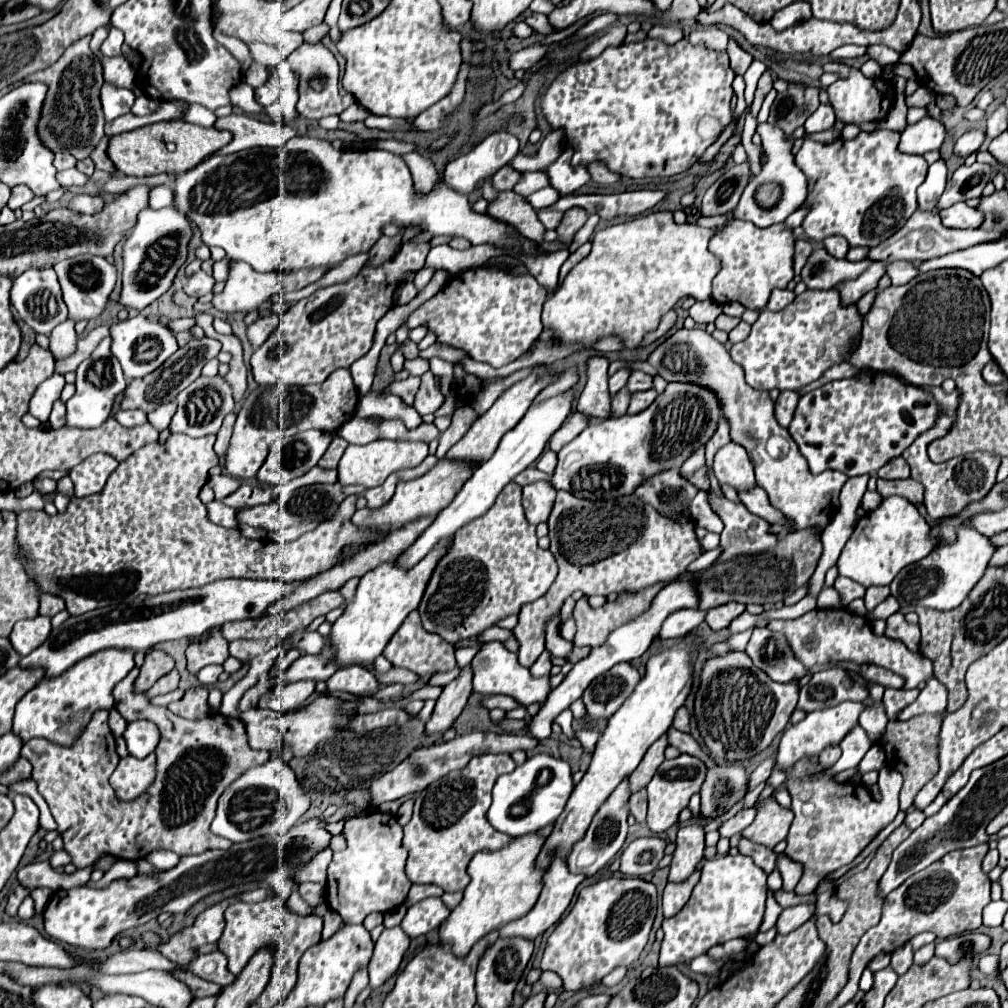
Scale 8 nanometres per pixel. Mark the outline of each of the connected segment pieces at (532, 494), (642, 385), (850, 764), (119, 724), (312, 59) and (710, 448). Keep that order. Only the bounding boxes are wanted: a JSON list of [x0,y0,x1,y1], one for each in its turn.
[[522,482,556,524],[626,370,654,392],[816,726,872,776],[110,708,128,738],[288,44,344,120],[705,418,730,471]]

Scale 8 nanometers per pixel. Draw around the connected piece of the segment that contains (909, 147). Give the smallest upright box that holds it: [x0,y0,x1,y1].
[898,116,946,154]

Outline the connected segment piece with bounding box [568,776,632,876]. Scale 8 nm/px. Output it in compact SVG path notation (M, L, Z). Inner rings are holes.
M626 776L626 778L618 784L618 788L608 796L608 800L598 808L598 812L596 812L596 816L594 816L590 828L586 830L584 838L574 844L574 848L572 848L570 856L568 856L568 868L570 868L570 872L574 872L574 874L582 872L584 876L594 876L600 868L604 868L604 866L618 854L618 850L624 846L626 834L628 834L628 814L630 814L630 810L628 810L628 800L630 800L630 794L632 794L632 792L630 792L630 782L628 782L628 776ZM580 852L596 852L594 862L590 862L588 866L578 866Z

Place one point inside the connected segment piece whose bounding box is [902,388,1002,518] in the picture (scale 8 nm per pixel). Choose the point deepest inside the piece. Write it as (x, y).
(966, 479)

